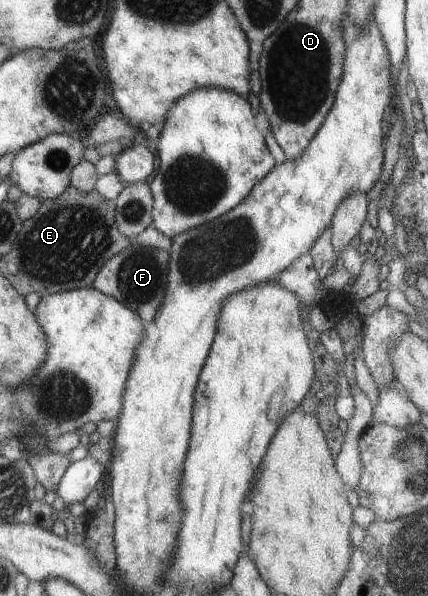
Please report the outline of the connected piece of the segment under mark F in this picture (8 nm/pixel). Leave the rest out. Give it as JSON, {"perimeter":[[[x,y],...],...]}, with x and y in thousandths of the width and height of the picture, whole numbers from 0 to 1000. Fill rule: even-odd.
{"perimeter":[[[360,414],[294,416],[238,443],[213,482],[306,518],[334,542],[350,542],[383,498],[390,446],[390,421]]]}

